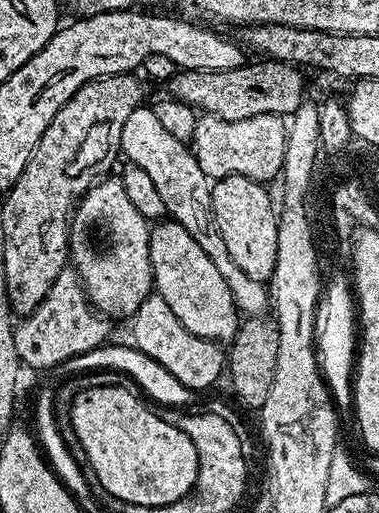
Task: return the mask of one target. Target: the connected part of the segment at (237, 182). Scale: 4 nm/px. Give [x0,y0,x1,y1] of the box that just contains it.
[211,176,279,281]

